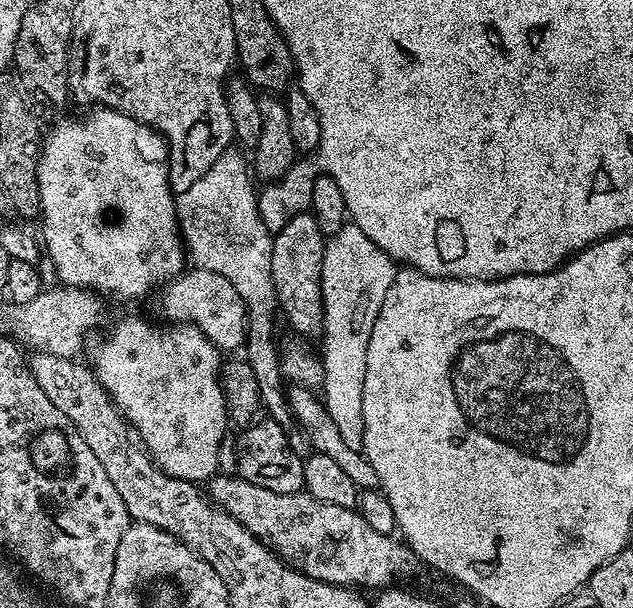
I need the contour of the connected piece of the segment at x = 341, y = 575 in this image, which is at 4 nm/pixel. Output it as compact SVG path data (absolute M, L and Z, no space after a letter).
M218 474L208 481L207 494L254 537L317 581L341 587L383 590L405 582L401 580L421 570L418 556L404 541L376 532L358 511L319 501L303 490L278 494L238 475Z

